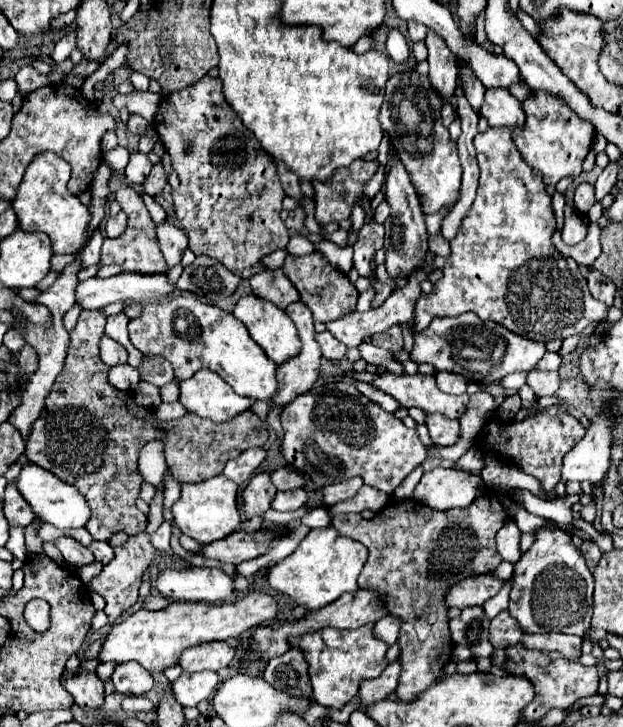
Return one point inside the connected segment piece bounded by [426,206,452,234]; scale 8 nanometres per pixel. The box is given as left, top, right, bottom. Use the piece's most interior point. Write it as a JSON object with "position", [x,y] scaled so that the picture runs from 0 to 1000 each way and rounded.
{"position":[695,304]}

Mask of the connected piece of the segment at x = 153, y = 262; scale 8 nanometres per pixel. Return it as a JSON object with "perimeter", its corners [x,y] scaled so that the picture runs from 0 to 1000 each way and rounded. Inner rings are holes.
{"perimeter":[[[199,256],[186,264],[186,275],[193,281],[193,286],[202,292],[205,297],[205,311],[202,316],[183,327],[183,330],[167,330],[164,336],[164,363],[193,363],[199,366],[199,371],[212,371],[212,374],[238,374],[238,377],[247,377],[247,374],[266,374],[266,360],[263,360],[263,352],[254,341],[254,330],[250,330],[250,308],[244,305],[234,283],[231,283],[231,275],[228,270],[209,259],[209,256]]]}

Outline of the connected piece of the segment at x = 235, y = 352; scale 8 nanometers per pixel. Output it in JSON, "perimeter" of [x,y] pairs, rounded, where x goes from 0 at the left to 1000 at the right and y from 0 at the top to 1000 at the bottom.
{"perimeter":[[[266,407],[254,415],[231,418],[228,432],[218,440],[209,440],[205,457],[209,457],[209,470],[231,490],[263,490],[279,503],[286,523],[299,523],[299,520],[311,517],[318,509],[334,506],[334,509],[347,512],[356,523],[363,523],[376,534],[379,542],[398,545],[404,550],[424,550],[424,553],[433,553],[433,545],[440,545],[440,539],[446,534],[440,498],[414,479],[414,473],[408,473],[408,468],[395,457],[395,448],[388,443],[382,443],[369,429],[363,429],[350,421],[327,418],[305,407]]]}

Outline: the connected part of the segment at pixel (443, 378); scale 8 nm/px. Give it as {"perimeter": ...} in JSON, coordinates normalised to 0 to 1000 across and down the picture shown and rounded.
{"perimeter":[[[703,512],[700,525],[703,525],[703,534],[716,542],[745,542],[751,528],[745,517],[735,517],[729,512]]]}

